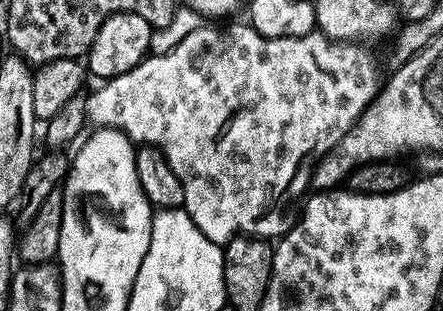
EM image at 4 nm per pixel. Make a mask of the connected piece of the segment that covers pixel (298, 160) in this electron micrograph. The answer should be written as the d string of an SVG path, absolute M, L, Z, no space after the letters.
M205 24L200 28L192 30L179 44L171 48L171 52L162 54L149 54L135 68L131 68L125 74L102 81L101 86L93 95L89 94L85 99L85 112L90 123L97 128L108 128L110 130L122 130L128 136L130 142L143 146L155 146L163 152L163 156L171 172L183 184L184 209L191 216L191 220L207 236L207 240L224 244L230 238L238 236L256 236L266 240L273 240L282 233L283 225L277 218L261 218L289 189L301 170L301 165L312 159L318 153L317 145L336 128L340 122L348 123L356 119L365 111L377 96L379 81L377 82L377 70L369 63L369 58L360 50L360 45L352 42L338 42L332 38L325 37L320 32L314 32L298 38L268 38L248 24L242 26L225 26L220 30L220 25Z

